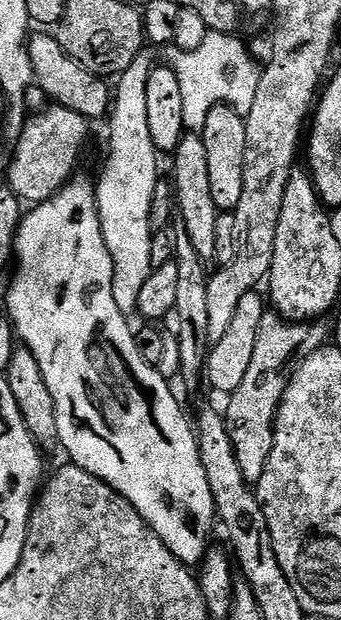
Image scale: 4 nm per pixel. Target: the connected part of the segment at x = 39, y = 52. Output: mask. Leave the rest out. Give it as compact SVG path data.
M37 31L30 36L29 54L31 55L31 67L33 68L33 79L36 88L42 89L50 98L52 104L62 105L86 119L93 117L104 118L111 109L111 85L106 78L97 76L96 73L87 71L63 47L56 36L49 31Z

